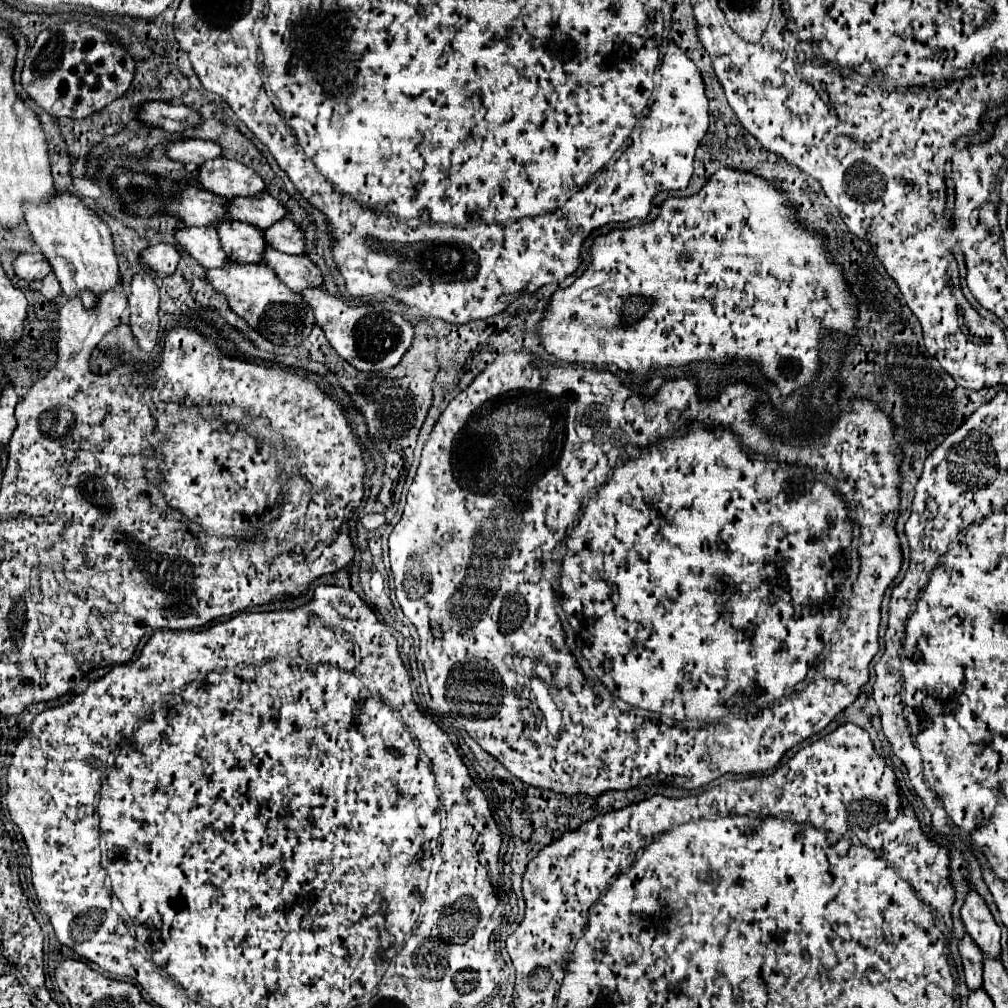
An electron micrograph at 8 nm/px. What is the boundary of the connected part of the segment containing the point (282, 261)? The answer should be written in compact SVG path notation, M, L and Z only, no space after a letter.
M267 246L263 258L265 258L263 262L275 270L277 278L293 292L301 292L305 288L317 288L323 282L321 270L305 254L291 256Z

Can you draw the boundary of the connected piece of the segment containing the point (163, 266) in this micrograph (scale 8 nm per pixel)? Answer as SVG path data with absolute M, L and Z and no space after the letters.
M155 244L155 246L145 248L141 252L139 260L153 274L167 276L167 274L173 274L175 272L177 262L179 262L179 252L171 244Z

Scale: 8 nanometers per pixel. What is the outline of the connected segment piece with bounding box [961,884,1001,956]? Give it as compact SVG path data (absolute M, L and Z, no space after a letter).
M971 884L961 906L961 920L965 924L965 930L987 956L997 956L1001 952L1001 928L995 922L983 896Z

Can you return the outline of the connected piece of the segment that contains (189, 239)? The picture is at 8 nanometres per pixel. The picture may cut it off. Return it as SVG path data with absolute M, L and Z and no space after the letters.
M183 226L175 230L175 240L191 258L195 258L205 268L217 268L227 260L221 244L217 244L217 232L213 230L213 226Z

